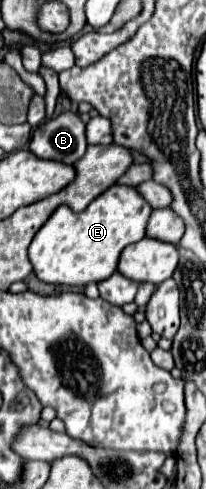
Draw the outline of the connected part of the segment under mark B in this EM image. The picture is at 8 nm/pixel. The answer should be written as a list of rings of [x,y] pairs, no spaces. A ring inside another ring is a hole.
[[[76,111],[44,121],[30,139],[30,151],[38,159],[60,161],[66,165],[76,163],[84,155],[86,147],[84,123],[78,119]]]

